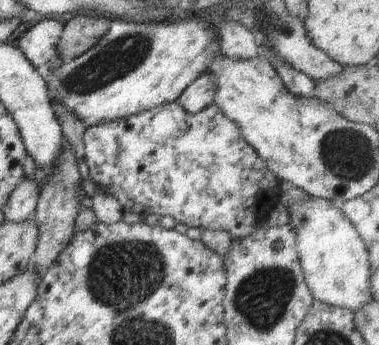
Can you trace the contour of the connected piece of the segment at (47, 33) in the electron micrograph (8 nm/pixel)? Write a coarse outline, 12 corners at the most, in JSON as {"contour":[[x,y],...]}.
{"contour":[[64,24],[29,26],[19,50],[35,68],[58,55]]}

